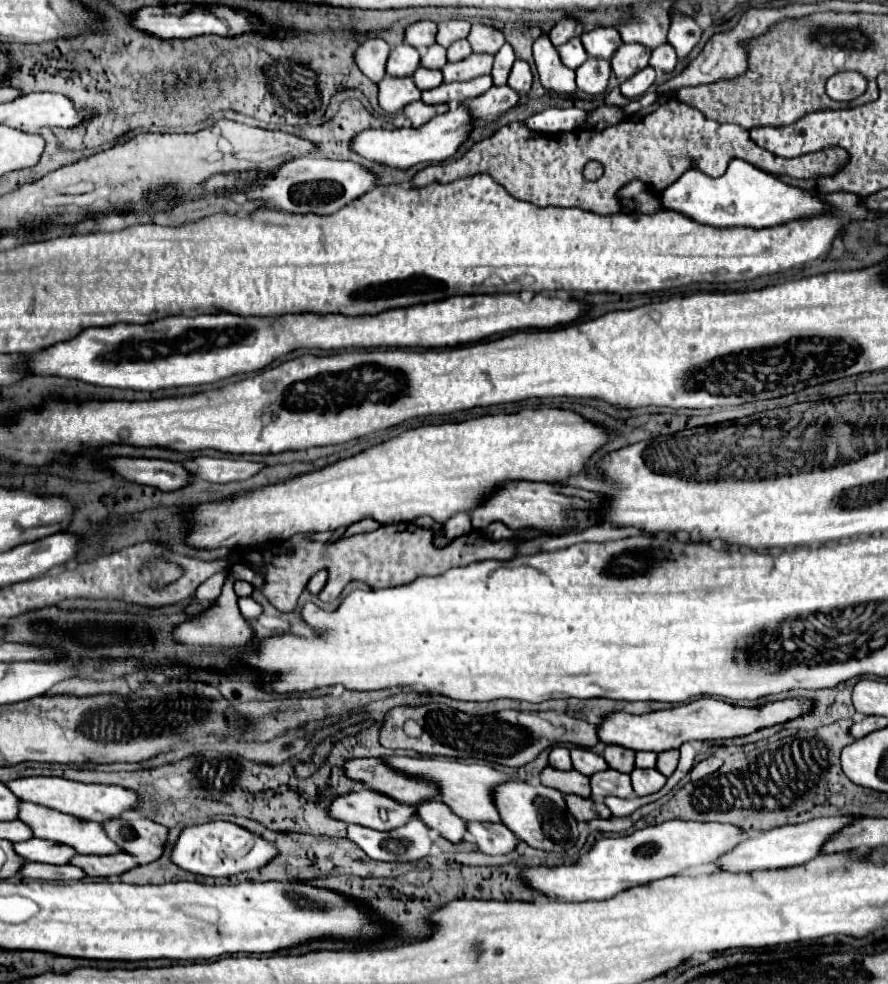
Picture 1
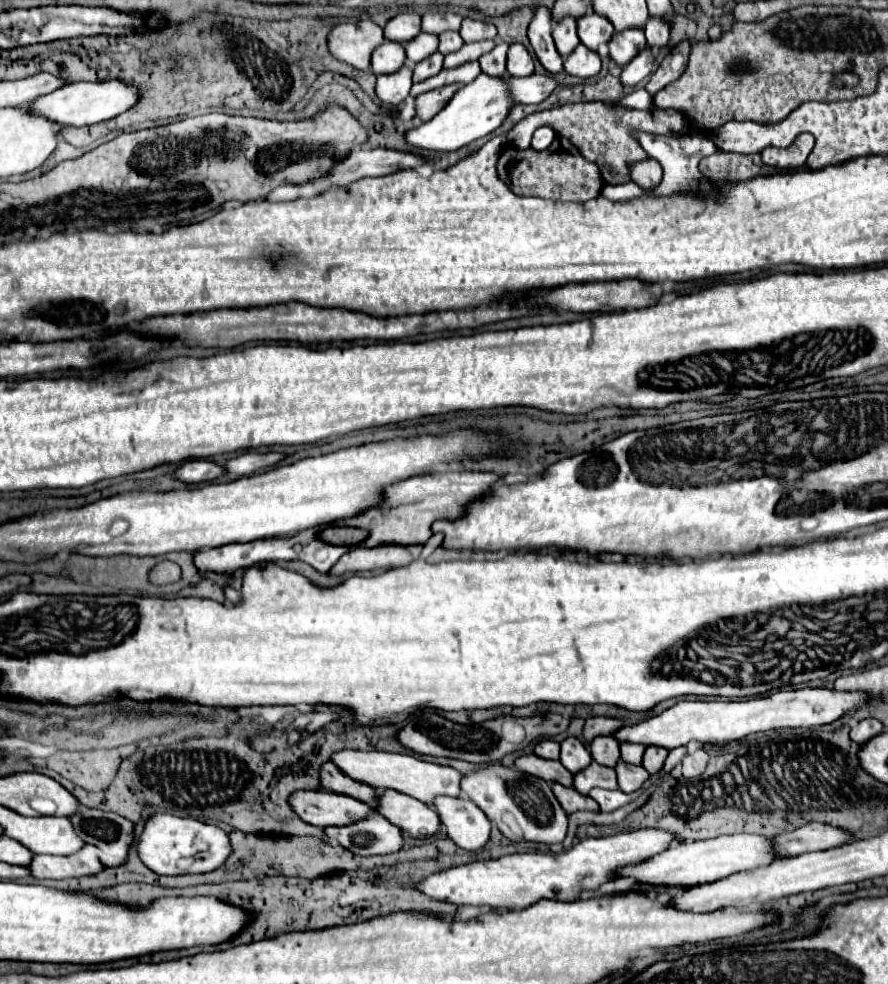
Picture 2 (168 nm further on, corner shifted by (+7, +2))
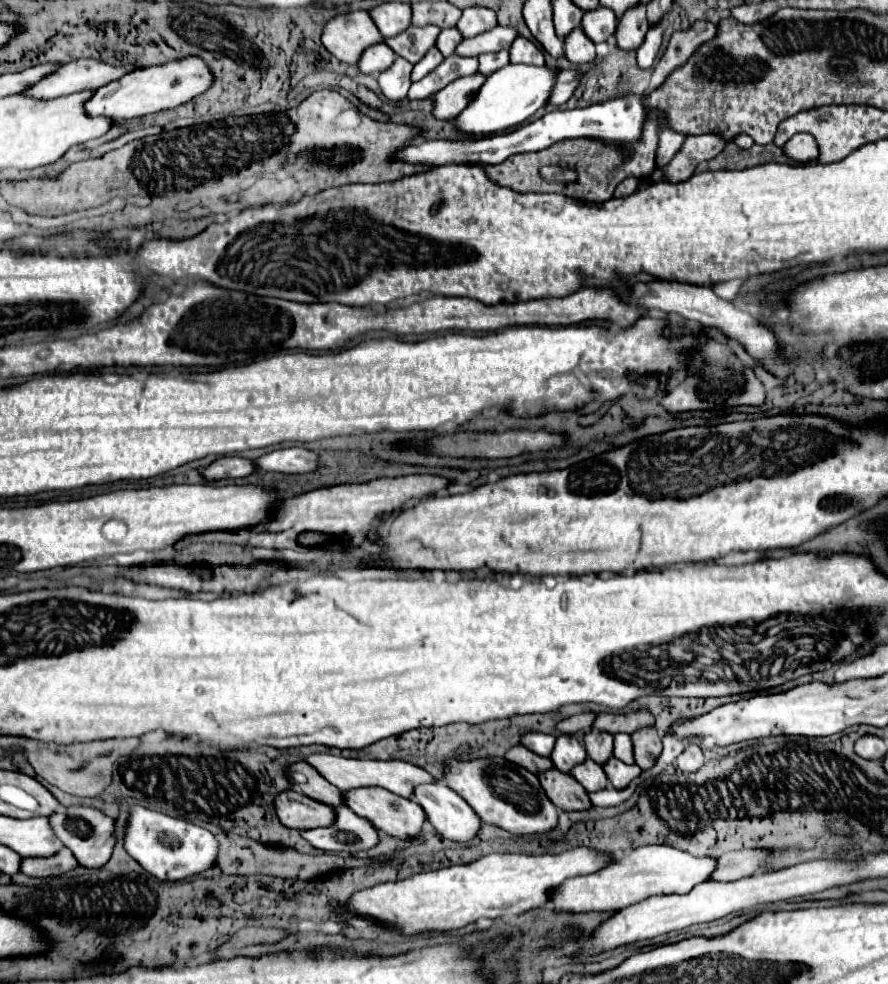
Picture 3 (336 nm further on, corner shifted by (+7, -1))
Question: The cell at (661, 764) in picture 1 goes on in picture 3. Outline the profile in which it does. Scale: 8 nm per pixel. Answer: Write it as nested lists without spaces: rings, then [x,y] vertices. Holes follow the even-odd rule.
[[[644,727],[640,731],[634,731],[632,735],[634,743],[634,761],[640,769],[650,769],[658,755],[662,753],[662,741],[656,731],[656,727]]]

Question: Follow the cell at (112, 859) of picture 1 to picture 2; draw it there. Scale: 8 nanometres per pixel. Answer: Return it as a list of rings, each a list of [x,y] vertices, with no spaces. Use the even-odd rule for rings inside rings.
[[[86,844],[80,852],[70,856],[34,856],[30,868],[34,878],[82,878],[96,876],[106,866],[100,864],[100,850]]]

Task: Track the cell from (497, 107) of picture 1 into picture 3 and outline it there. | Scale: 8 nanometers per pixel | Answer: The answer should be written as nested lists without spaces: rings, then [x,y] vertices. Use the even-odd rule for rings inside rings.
[[[576,69],[560,71],[558,81],[554,85],[554,91],[552,91],[552,97],[550,97],[550,103],[554,103],[554,105],[566,103],[574,95],[576,87],[580,85],[580,77],[582,77],[582,73],[576,71]]]

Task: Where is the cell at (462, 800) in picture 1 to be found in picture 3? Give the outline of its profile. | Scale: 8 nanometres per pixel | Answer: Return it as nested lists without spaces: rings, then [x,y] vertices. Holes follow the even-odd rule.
[[[312,753],[306,757],[306,761],[320,773],[324,775],[326,781],[330,781],[334,787],[340,791],[348,791],[354,787],[384,787],[400,797],[410,797],[414,787],[420,783],[430,783],[434,781],[430,773],[426,773],[422,767],[416,767],[412,763],[404,763],[400,759],[392,761],[372,761],[372,759],[346,759],[346,757],[336,757],[336,755],[326,755],[326,753]]]

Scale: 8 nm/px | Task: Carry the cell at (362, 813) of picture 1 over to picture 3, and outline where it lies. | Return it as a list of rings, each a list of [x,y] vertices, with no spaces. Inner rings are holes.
[[[290,789],[276,795],[276,815],[286,827],[300,831],[328,827],[328,823],[334,823],[332,807]]]

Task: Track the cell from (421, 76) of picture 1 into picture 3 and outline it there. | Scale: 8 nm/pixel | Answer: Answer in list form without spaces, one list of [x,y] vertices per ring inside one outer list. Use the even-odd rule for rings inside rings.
[[[432,47],[416,65],[414,65],[414,71],[412,71],[412,81],[420,81],[422,77],[426,77],[432,69],[436,69],[440,63],[442,63],[442,53],[436,49],[436,47]]]

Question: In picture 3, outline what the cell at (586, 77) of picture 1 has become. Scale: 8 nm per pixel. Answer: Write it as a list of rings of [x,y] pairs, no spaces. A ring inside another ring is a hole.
[[[576,27],[576,31],[570,31],[564,39],[564,53],[574,65],[590,63],[596,57],[594,43],[584,35],[582,27]]]

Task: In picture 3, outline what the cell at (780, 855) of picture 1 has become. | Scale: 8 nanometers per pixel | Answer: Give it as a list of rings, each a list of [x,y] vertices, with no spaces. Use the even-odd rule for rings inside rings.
[[[646,845],[636,847],[624,857],[616,857],[616,863],[608,863],[592,875],[580,875],[564,881],[552,893],[552,909],[556,913],[590,913],[590,911],[620,911],[632,903],[644,901],[652,895],[688,893],[716,869],[716,859],[694,857],[686,851],[678,851],[668,845]]]

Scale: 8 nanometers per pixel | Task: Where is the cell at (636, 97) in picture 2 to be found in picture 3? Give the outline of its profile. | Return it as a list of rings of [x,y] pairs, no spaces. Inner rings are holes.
[[[628,93],[604,103],[596,103],[584,109],[570,109],[570,111],[552,111],[544,117],[526,123],[510,133],[480,137],[480,139],[458,139],[458,141],[446,141],[446,139],[428,139],[420,145],[408,145],[400,153],[396,153],[396,159],[406,163],[422,163],[422,165],[450,165],[450,163],[502,163],[510,155],[516,153],[530,153],[530,151],[542,151],[550,147],[552,143],[560,139],[570,137],[596,137],[596,139],[612,139],[612,141],[636,141],[642,133],[644,123],[644,107],[640,101],[640,95]]]

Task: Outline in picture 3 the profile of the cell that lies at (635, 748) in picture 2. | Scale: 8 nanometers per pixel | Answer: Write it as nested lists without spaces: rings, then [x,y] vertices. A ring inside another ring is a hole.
[[[614,735],[614,757],[624,761],[624,763],[634,763],[634,755],[632,755],[632,739],[630,735]]]

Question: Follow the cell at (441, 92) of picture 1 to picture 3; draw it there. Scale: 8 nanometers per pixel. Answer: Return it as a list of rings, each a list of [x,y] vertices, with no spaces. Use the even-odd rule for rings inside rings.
[[[450,55],[446,57],[434,71],[430,71],[424,79],[412,83],[408,97],[410,99],[426,99],[444,89],[448,83],[452,83],[458,77],[474,75],[478,71],[478,59],[476,57],[460,57]]]

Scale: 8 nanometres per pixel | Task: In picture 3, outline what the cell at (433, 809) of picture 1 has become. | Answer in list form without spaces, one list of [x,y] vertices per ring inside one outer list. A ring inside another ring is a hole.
[[[358,787],[356,791],[346,791],[344,793],[344,803],[360,817],[368,819],[378,831],[384,831],[392,837],[398,837],[398,839],[408,839],[408,837],[414,837],[420,833],[422,829],[422,823],[424,823],[424,811],[422,807],[412,801],[412,799],[404,799],[404,797],[398,797],[390,791],[384,791],[380,787]]]

